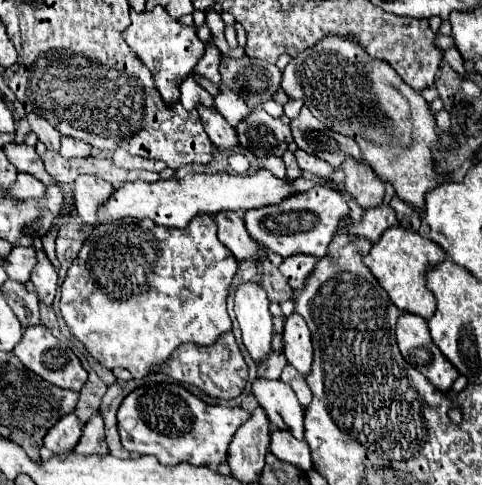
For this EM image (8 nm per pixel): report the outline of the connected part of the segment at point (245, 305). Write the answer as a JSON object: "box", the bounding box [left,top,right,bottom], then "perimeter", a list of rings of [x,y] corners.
{"box":[234,282,272,362],"perimeter":[[[242,282],[236,288],[236,298],[234,298],[234,312],[242,330],[242,340],[250,352],[250,356],[254,358],[254,362],[262,360],[264,356],[268,356],[268,352],[272,350],[270,342],[272,342],[272,314],[268,310],[268,296],[264,294],[264,288],[258,282]]]}

